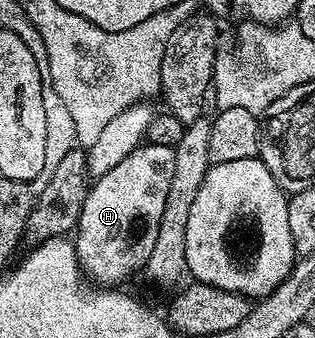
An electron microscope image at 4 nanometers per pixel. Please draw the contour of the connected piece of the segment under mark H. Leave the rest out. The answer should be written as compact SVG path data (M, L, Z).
M146 142L136 150L132 150L132 154L124 158L124 162L112 166L108 174L97 177L91 183L72 239L78 255L78 265L95 285L118 286L121 285L118 283L125 276L132 275L137 268L138 271L145 269L148 254L152 254L152 245L156 242L156 233L160 227L160 214L164 214L164 198L168 198L168 186L172 183L172 169L175 166L176 158L173 148Z

